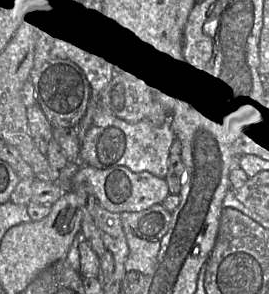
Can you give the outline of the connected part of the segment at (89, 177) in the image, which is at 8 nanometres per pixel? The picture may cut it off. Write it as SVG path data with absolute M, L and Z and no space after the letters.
M81 164L71 178L69 185L88 183L94 196L102 207L110 212L137 212L145 210L155 204L162 203L170 194L164 178L154 176L150 172L133 172L126 166L112 166L101 169L87 164Z

